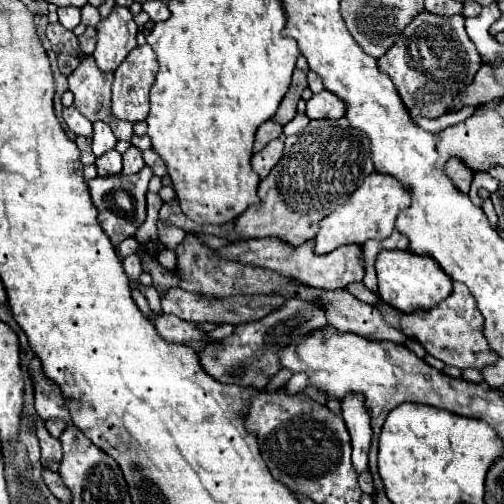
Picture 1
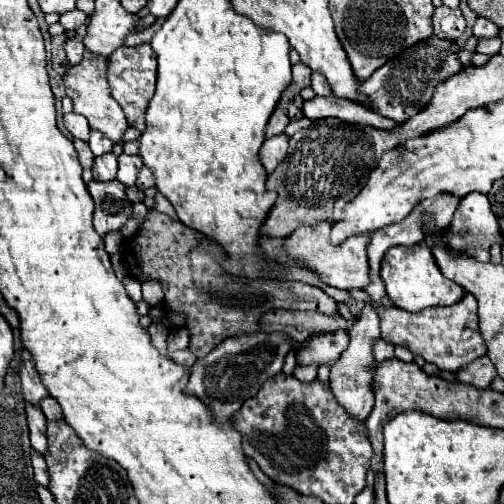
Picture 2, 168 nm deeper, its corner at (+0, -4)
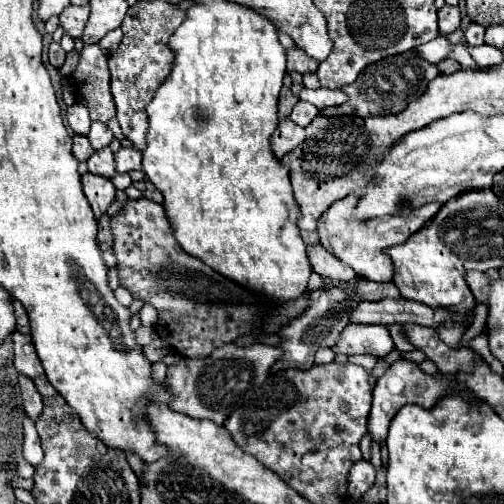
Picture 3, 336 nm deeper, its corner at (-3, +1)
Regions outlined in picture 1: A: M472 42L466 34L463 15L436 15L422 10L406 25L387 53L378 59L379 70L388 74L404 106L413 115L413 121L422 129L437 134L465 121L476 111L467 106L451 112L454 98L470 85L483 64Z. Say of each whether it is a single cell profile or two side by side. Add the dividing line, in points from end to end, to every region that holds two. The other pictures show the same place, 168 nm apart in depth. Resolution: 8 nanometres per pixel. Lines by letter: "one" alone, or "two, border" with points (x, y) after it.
A: two, border (450, 112), (445, 112), (435, 118), (421, 115), (413, 118)

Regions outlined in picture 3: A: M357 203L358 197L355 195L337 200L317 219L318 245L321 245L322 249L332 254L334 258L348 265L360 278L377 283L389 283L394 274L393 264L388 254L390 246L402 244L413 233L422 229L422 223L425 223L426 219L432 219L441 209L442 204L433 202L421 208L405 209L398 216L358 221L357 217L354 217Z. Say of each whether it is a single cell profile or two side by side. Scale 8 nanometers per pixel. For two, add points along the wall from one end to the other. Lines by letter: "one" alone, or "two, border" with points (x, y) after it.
A: one

